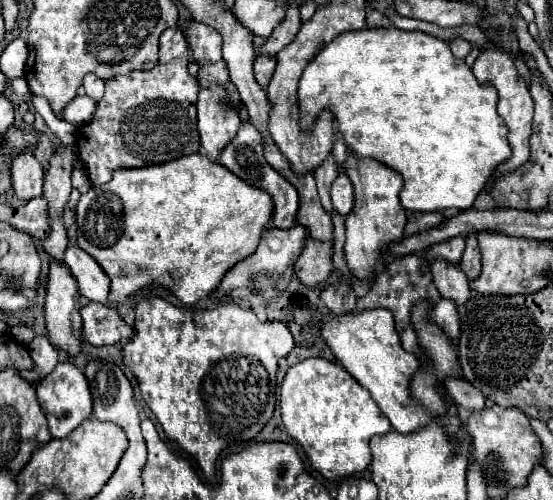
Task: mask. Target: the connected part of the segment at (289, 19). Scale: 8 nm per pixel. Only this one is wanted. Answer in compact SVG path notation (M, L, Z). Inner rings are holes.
M288 8L284 20L274 28L274 32L270 34L270 38L266 38L266 44L262 48L260 54L278 54L280 48L284 48L288 42L292 42L292 38L296 36L298 28L300 28L300 10L298 8Z

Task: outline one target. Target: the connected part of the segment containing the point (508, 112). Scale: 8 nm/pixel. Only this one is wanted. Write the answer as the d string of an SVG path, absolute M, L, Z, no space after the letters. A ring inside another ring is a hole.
M486 46L480 50L476 62L472 64L472 72L480 82L490 82L494 84L494 88L498 90L498 114L504 118L510 134L510 146L512 146L512 156L510 160L506 160L504 164L500 164L500 170L496 170L496 174L492 176L492 180L498 174L504 172L512 172L518 168L518 164L524 164L526 158L530 156L530 148L528 148L528 140L530 140L530 132L532 132L532 116L534 116L534 100L530 96L528 84L524 82L524 78L518 74L518 68L514 64L514 58L506 52L500 52L496 46Z

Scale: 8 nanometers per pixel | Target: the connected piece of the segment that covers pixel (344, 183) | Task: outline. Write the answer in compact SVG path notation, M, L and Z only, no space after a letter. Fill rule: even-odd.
M344 172L338 174L338 178L334 180L332 188L330 188L330 198L332 198L332 204L334 208L346 216L352 206L354 206L354 190L352 190L352 182L348 180L348 176Z

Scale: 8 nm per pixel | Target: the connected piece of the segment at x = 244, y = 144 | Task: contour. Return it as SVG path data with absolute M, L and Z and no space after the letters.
M244 120L240 124L240 130L234 136L234 140L222 148L222 152L218 156L218 162L222 166L226 166L230 172L234 172L238 178L242 178L246 184L262 188L262 190L266 190L272 196L272 200L274 200L274 220L272 220L272 224L276 228L292 228L292 226L296 226L296 222L298 222L296 220L296 214L298 214L298 192L284 176L280 176L276 170L272 170L270 164L264 160L262 136L260 136L260 132L254 128L254 124L250 120Z

